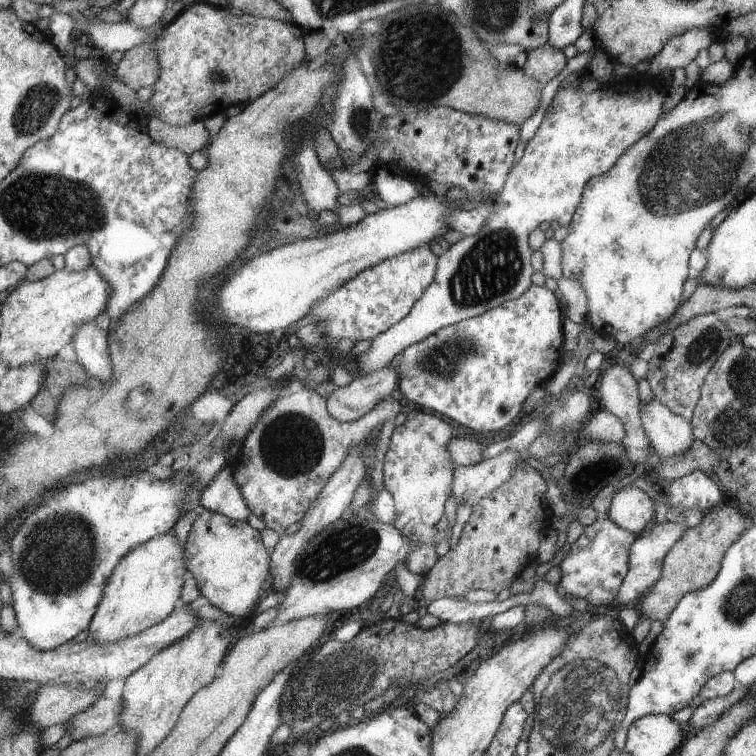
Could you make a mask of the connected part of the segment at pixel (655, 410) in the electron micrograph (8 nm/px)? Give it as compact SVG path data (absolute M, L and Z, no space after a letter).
M655 398L640 404L640 423L660 460L682 455L695 440L690 421L674 415Z

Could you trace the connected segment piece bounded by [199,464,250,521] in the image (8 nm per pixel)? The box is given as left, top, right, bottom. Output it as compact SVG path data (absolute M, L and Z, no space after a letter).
M226 464L201 491L199 506L230 519L245 521L250 512L232 477L232 467Z

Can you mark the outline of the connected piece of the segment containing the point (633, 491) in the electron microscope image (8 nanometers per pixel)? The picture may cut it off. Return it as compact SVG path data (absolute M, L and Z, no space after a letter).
M623 482L611 499L607 516L618 527L635 534L653 518L653 502L641 489Z

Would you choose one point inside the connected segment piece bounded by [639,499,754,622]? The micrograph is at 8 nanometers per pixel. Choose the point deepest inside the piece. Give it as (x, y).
(694, 560)

